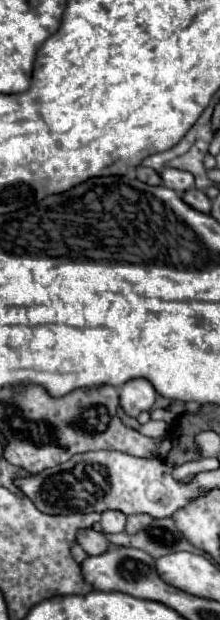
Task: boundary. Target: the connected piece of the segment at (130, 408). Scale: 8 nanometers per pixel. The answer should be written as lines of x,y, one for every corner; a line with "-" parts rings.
130,379
120,389
120,407
126,415
138,417
142,411
150,411
156,401
156,391
146,379

